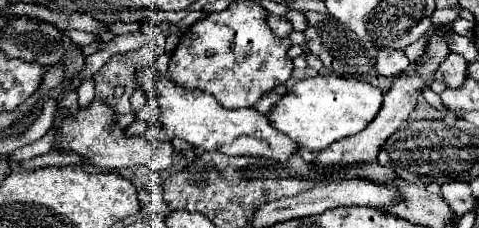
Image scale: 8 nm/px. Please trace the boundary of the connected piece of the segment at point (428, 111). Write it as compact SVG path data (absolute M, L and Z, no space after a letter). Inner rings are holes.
M418 97L418 105L416 105L416 109L412 111L412 115L410 115L410 119L442 119L444 115L442 115L442 111L438 111L436 107L432 107L432 105L428 105L426 101L424 101L424 97Z

